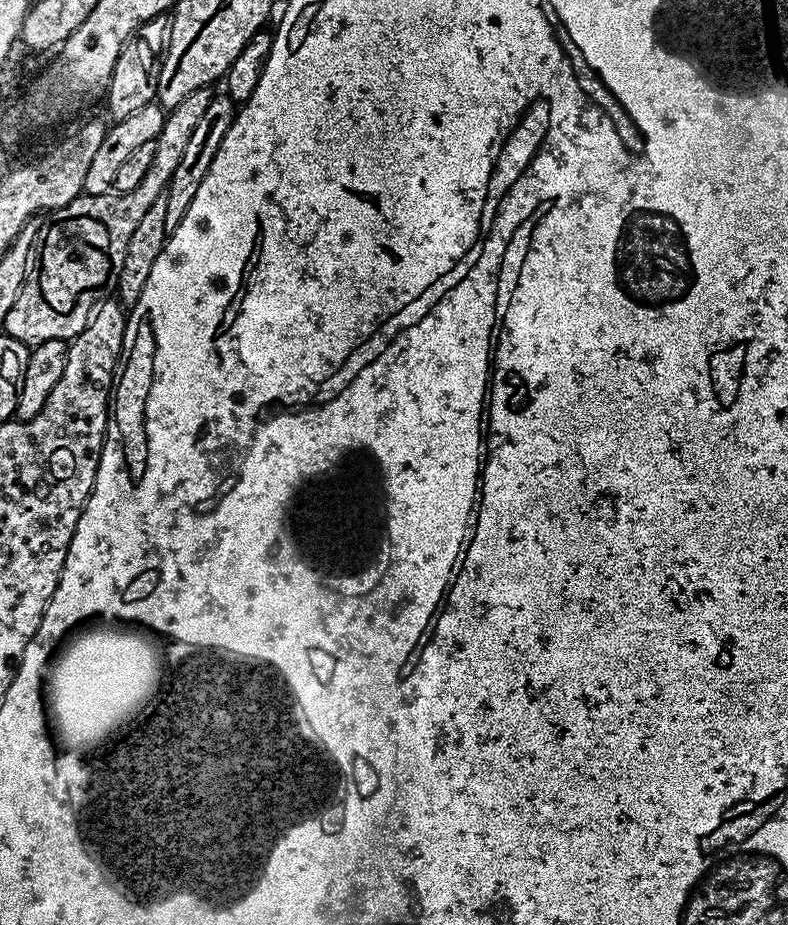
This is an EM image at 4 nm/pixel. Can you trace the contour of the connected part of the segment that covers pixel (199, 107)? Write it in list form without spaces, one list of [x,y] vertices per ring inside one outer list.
[[[211,87],[199,88],[192,91],[187,98],[182,98],[182,102],[178,102],[178,106],[167,109],[162,122],[162,130],[155,138],[154,159],[150,162],[150,170],[146,170],[142,182],[138,182],[138,186],[134,186],[134,190],[106,196],[85,196],[81,194],[74,197],[66,206],[60,208],[66,210],[66,216],[74,216],[74,210],[78,212],[78,210],[84,210],[84,208],[90,208],[92,214],[94,214],[94,210],[100,210],[96,214],[102,216],[104,222],[112,222],[112,226],[106,226],[104,236],[106,236],[106,246],[108,246],[108,254],[110,254],[110,264],[114,264],[118,271],[122,270],[122,258],[126,254],[126,242],[130,242],[130,234],[134,234],[134,226],[138,226],[142,214],[146,214],[146,210],[150,210],[150,206],[154,206],[156,199],[165,195],[174,169],[178,166],[178,161],[182,159],[182,153],[186,151],[190,137],[194,134],[194,129],[197,128],[204,111],[210,107],[213,95],[214,92]]]

